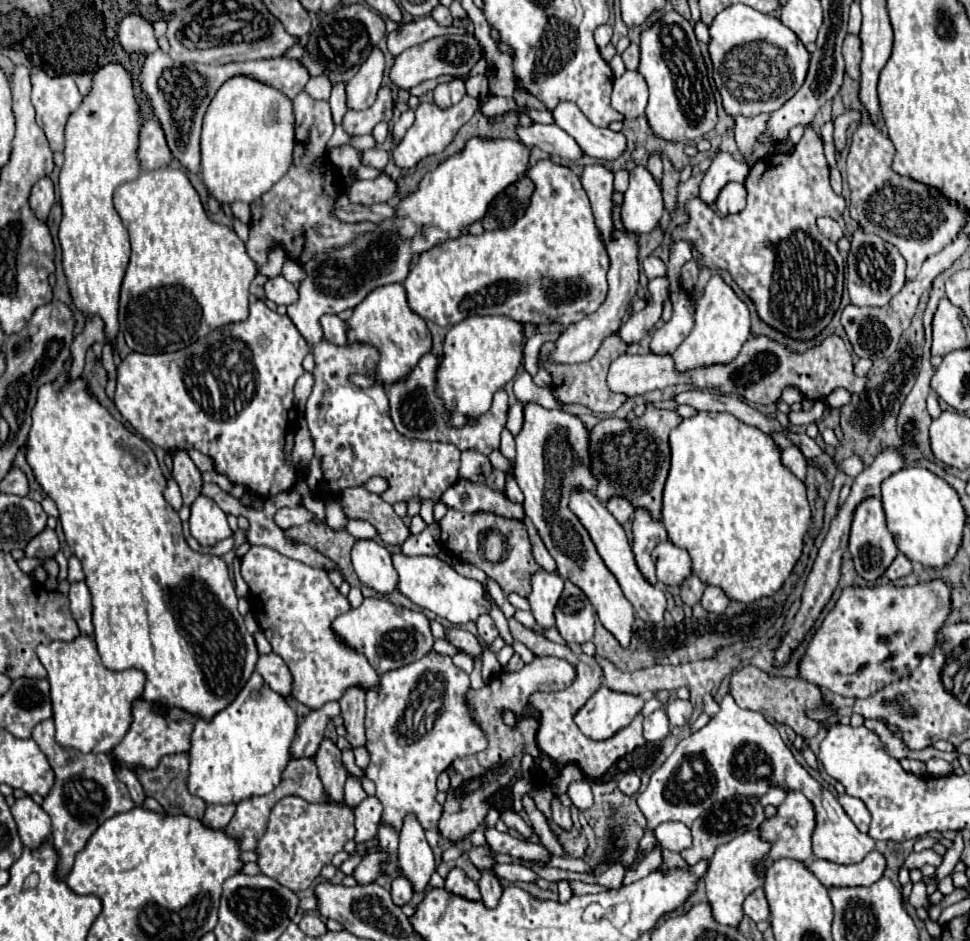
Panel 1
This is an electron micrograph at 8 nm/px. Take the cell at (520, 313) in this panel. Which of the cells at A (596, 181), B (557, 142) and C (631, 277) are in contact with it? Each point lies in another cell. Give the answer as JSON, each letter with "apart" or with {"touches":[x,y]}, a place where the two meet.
{"A":{"touches":[592,212]},"B":{"touches":[550,157]},"C":{"touches":[605,294]}}

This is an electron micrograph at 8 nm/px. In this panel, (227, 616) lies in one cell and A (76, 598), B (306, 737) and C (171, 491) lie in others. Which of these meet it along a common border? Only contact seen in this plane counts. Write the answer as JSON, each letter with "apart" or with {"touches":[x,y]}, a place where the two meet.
{"A":{"touches":[91,606]},"B":"apart","C":{"touches":[165,498]}}

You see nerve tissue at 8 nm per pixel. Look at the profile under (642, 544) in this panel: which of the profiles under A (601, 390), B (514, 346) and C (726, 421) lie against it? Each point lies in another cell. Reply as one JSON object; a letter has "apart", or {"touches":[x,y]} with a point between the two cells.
{"A":"apart","B":"apart","C":{"touches":[664,528]}}

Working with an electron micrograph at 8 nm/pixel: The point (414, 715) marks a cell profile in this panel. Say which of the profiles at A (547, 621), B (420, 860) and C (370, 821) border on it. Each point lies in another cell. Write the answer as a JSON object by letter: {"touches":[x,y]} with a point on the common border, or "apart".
{"A":"apart","B":{"touches":[416,820]},"C":{"touches":[381,808]}}

